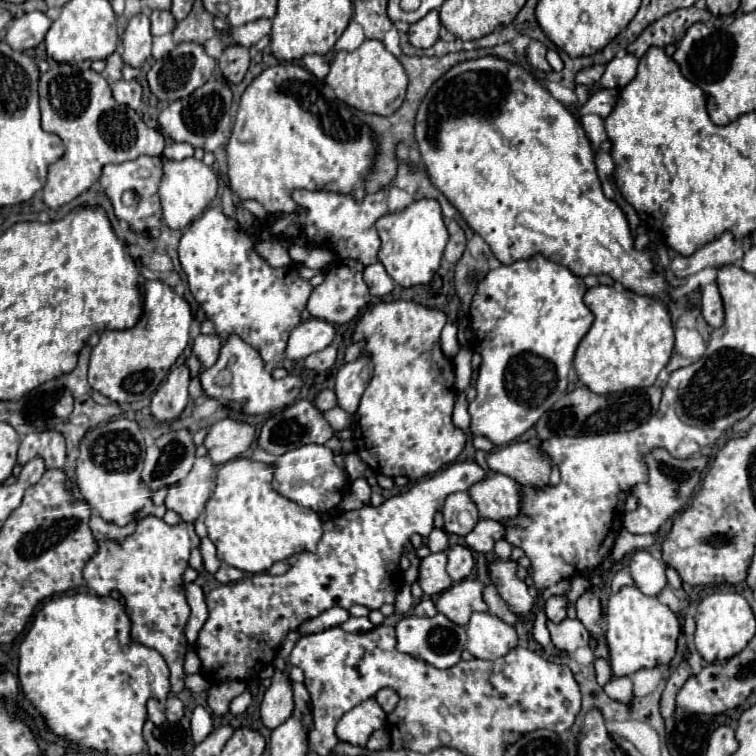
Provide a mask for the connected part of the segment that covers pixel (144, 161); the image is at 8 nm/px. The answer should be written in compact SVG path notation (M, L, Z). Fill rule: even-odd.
M143 156L143 158L137 158L135 162L105 166L99 182L103 186L103 192L109 196L111 204L115 208L115 216L119 220L125 220L137 232L147 232L147 234L155 236L155 234L159 234L159 226L161 226L161 204L159 204L159 194L157 194L159 178L161 178L161 158ZM141 166L151 170L149 178L133 176L133 172Z

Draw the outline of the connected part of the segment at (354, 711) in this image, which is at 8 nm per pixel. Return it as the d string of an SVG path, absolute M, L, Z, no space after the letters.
M369 698L355 708L351 708L335 726L335 734L343 742L351 742L353 746L365 746L369 736L383 728L387 722L387 714L379 710L379 704Z

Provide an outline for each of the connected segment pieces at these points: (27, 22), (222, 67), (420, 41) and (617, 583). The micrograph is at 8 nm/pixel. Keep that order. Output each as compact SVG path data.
M29 12L21 18L15 18L13 24L7 28L7 44L17 50L25 52L29 48L37 48L43 42L47 30L51 28L51 20L43 12Z
M227 46L219 58L219 72L229 84L239 84L249 68L249 48Z
M433 10L425 18L421 18L419 22L411 24L411 28L409 28L411 46L415 46L415 48L431 48L439 38L439 28L441 28L439 12Z
M621 568L615 576L613 576L613 582L611 582L611 590L613 592L619 592L623 586L633 586L633 578L629 574L629 568Z

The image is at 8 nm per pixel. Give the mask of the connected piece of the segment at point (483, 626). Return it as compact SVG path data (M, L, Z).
M471 614L467 628L467 650L475 658L495 660L517 646L515 628L493 614Z

